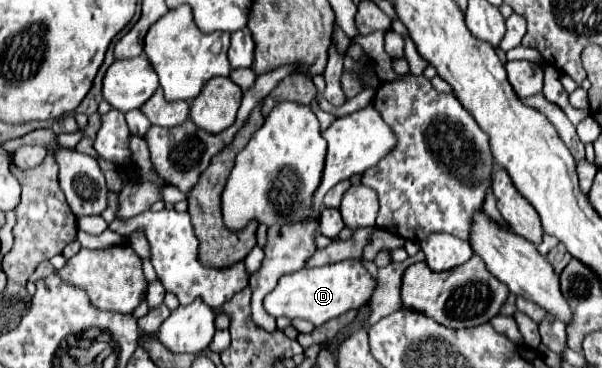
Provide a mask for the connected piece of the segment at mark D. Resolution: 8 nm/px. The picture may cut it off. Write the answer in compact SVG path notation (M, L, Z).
M359 259L339 261L335 265L325 265L317 269L303 269L283 275L277 287L265 297L265 309L273 317L307 319L313 325L323 325L325 321L347 313L349 309L361 309L375 293L377 281L367 273Z

